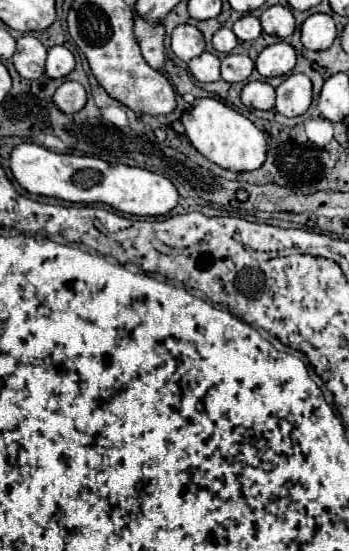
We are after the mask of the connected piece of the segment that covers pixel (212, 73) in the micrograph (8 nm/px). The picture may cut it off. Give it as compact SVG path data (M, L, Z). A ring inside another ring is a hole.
M202 52L200 56L188 62L190 72L200 82L216 82L220 80L220 58L210 52Z

